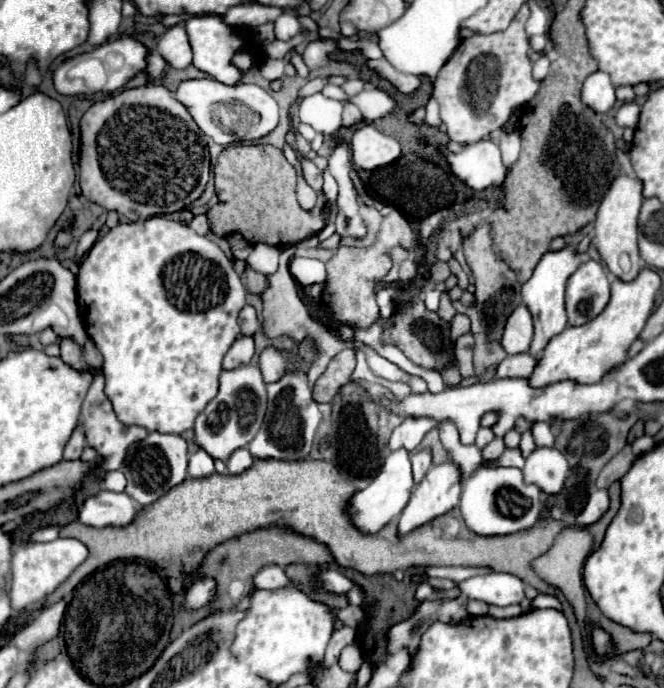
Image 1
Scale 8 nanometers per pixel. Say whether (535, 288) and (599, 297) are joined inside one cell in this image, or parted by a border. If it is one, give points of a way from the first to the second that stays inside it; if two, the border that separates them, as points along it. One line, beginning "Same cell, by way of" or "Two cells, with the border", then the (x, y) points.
Two cells, with the border (568, 324), (565, 304), (567, 280), (579, 268), (584, 258)

